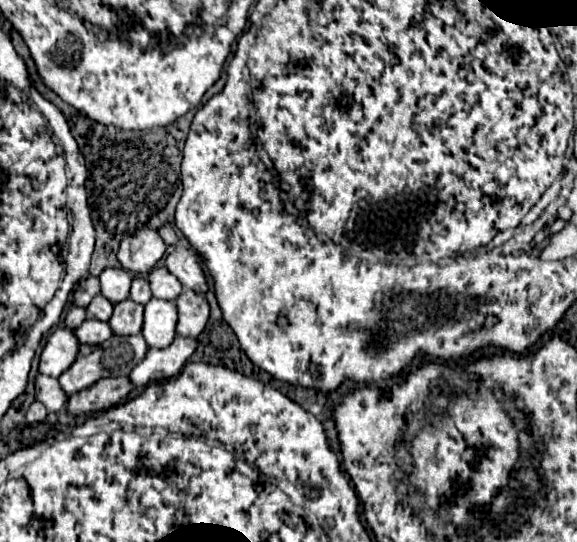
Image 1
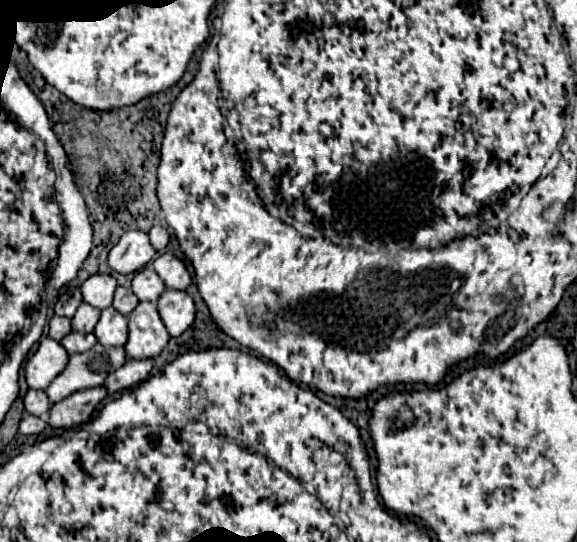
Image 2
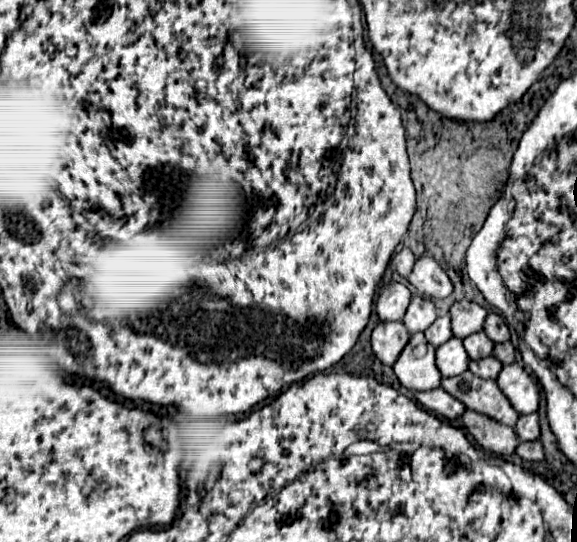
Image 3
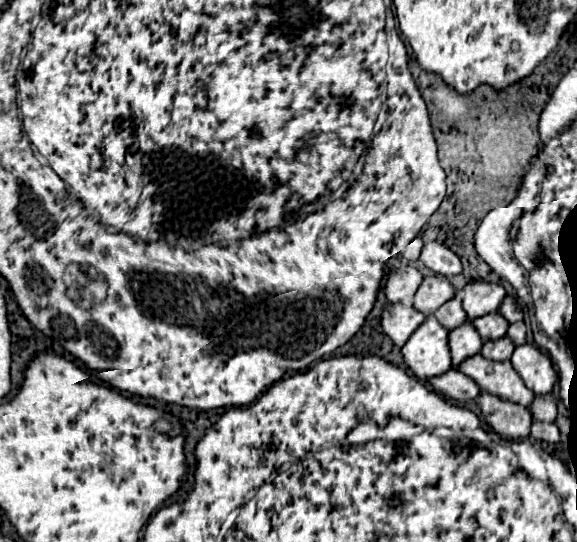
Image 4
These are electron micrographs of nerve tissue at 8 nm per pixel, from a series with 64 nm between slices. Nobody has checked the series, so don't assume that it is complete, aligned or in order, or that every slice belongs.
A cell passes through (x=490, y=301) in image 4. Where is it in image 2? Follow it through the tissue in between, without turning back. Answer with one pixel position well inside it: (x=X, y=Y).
(x=98, y=291)

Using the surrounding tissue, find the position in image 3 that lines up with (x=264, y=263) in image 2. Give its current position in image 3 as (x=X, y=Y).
(x=306, y=282)

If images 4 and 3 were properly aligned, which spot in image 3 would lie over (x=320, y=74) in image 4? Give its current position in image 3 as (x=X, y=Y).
(x=289, y=87)

